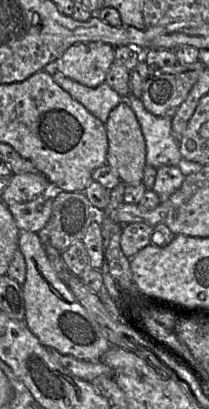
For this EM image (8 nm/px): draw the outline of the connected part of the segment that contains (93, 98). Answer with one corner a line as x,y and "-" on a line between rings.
59,71
52,75
52,78
74,100
81,103
104,124
107,122
110,111
124,100
106,82
95,88
89,88
64,76

